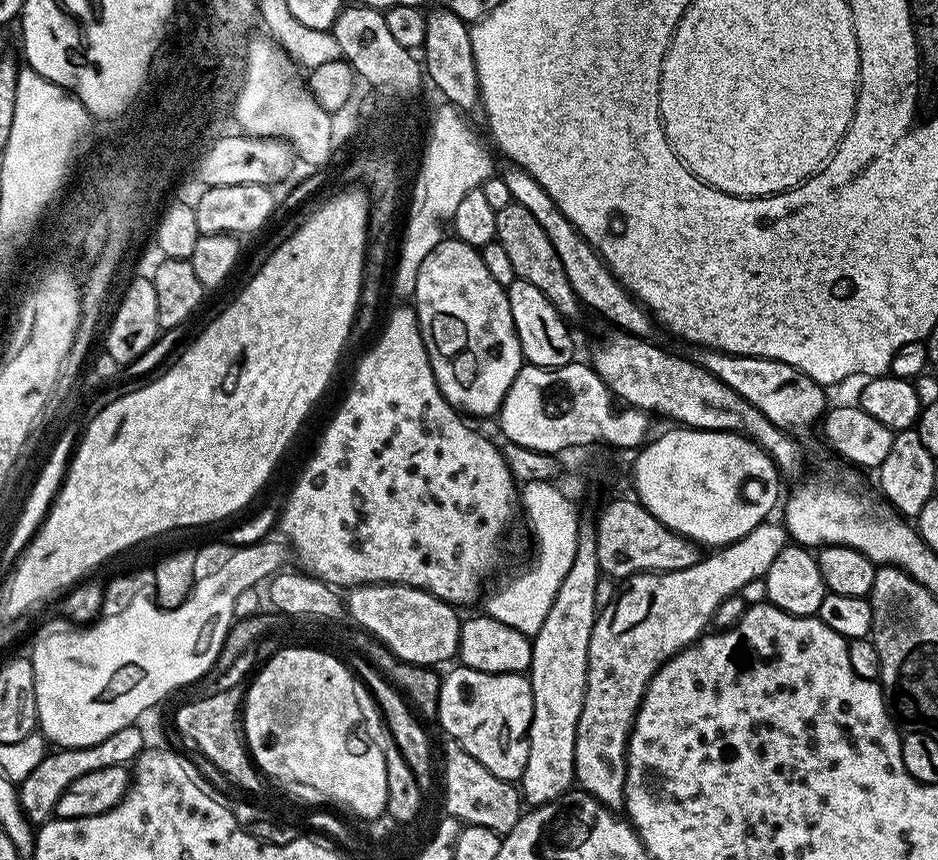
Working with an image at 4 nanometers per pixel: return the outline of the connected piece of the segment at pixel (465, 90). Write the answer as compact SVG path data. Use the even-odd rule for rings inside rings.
M443 10L428 12L426 16L426 38L422 45L422 68L432 79L432 84L445 96L451 107L461 110L477 107L478 85L476 83L476 63L470 42L470 28L467 23Z

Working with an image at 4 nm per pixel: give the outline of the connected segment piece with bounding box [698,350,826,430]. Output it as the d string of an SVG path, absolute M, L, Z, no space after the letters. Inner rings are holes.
M704 350L699 353L698 362L714 378L726 382L746 402L758 406L770 422L774 422L785 430L797 430L796 428L808 428L812 423L819 421L826 411L824 404L825 389L815 384L805 372L799 372L794 366L783 364L770 358L758 358L757 356L732 356L729 352Z

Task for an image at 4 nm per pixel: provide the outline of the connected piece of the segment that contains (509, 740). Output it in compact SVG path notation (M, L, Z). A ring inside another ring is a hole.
M456 666L440 682L438 724L490 773L516 782L523 777L528 757L528 731L532 721L532 683L527 675L490 674ZM516 700L516 701L512 701ZM524 700L524 704L522 701Z

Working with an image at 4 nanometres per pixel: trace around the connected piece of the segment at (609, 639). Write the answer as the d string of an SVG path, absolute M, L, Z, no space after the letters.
M765 522L733 544L717 548L694 566L673 572L640 572L623 581L624 589L596 613L594 630L590 634L590 654L586 674L586 698L576 727L574 742L575 783L590 796L613 810L624 808L624 787L628 781L628 739L636 724L636 715L654 674L669 658L695 644L712 624L712 616L726 598L743 593L747 584L759 581L770 570L770 562L789 543L783 523Z

